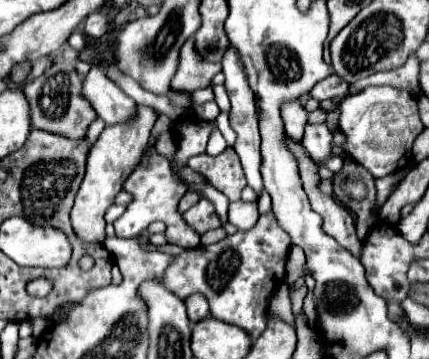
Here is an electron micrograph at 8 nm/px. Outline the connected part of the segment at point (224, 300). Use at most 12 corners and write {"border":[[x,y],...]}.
{"border":[[268,211],[204,251],[164,283],[202,293],[212,317],[256,341],[292,239]]}

